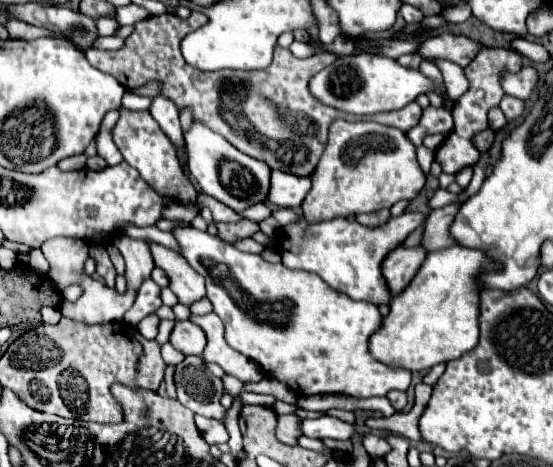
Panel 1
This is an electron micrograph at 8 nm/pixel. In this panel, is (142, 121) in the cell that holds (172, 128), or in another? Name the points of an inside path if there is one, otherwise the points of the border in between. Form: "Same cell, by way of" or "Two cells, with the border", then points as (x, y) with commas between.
Two cells, with the border (148, 111), (175, 147), (181, 170), (192, 182), (193, 188), (200, 199)

